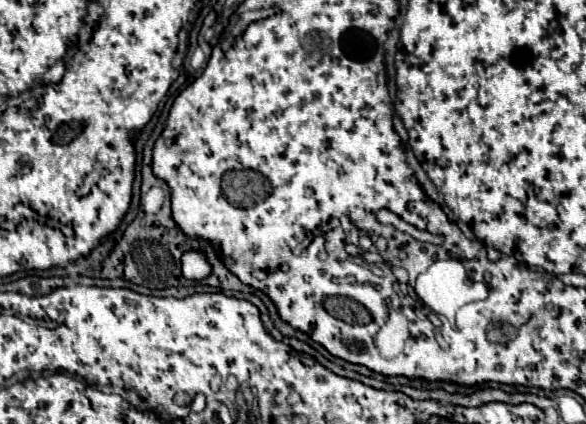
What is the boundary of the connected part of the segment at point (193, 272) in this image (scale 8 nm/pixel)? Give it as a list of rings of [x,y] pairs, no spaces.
[[[193,251],[185,253],[181,263],[183,263],[183,275],[185,275],[187,279],[197,281],[197,279],[203,279],[203,277],[207,277],[207,275],[211,273],[209,263],[207,263],[205,257],[199,255],[199,253],[193,253]]]

